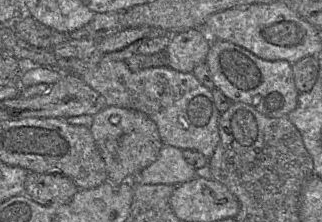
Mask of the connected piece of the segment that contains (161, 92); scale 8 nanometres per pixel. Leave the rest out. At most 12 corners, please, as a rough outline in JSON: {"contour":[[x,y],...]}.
{"contour":[[87,61],[107,106],[146,114],[163,144],[208,160],[220,141],[212,92],[169,66]]}

